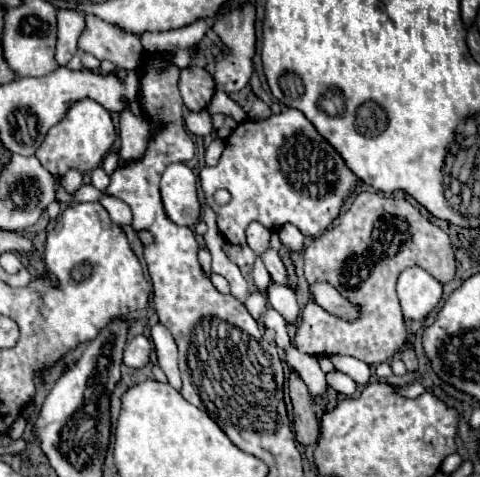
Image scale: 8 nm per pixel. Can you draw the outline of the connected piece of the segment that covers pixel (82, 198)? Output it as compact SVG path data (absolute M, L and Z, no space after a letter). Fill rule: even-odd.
M83 184L71 200L75 200L75 202L93 202L95 200L95 186L93 184Z

